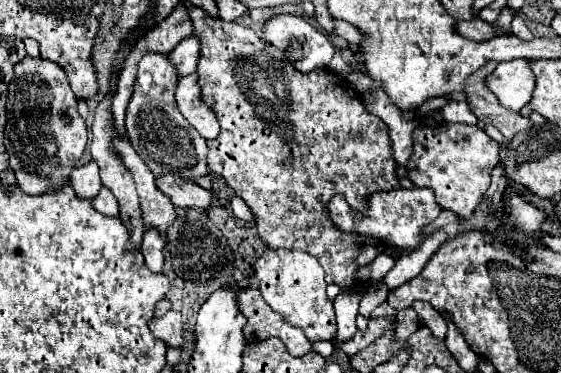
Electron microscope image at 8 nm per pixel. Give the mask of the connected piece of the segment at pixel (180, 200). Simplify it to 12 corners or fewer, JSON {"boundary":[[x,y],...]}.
{"boundary":[[173,176],[157,178],[157,186],[177,208],[207,210],[213,192]]}

